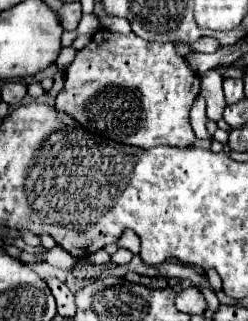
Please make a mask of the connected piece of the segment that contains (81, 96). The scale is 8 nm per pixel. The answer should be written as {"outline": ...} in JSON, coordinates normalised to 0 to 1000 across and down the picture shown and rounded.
{"outline":[[[399,90],[375,121],[310,159],[294,196],[262,221],[262,265],[230,296],[230,340],[286,358],[367,414],[423,433],[601,464],[625,452],[770,458],[786,414],[762,389],[762,340],[802,296],[802,234],[706,159],[706,134],[601,134],[544,103],[488,109],[472,97]]]}

